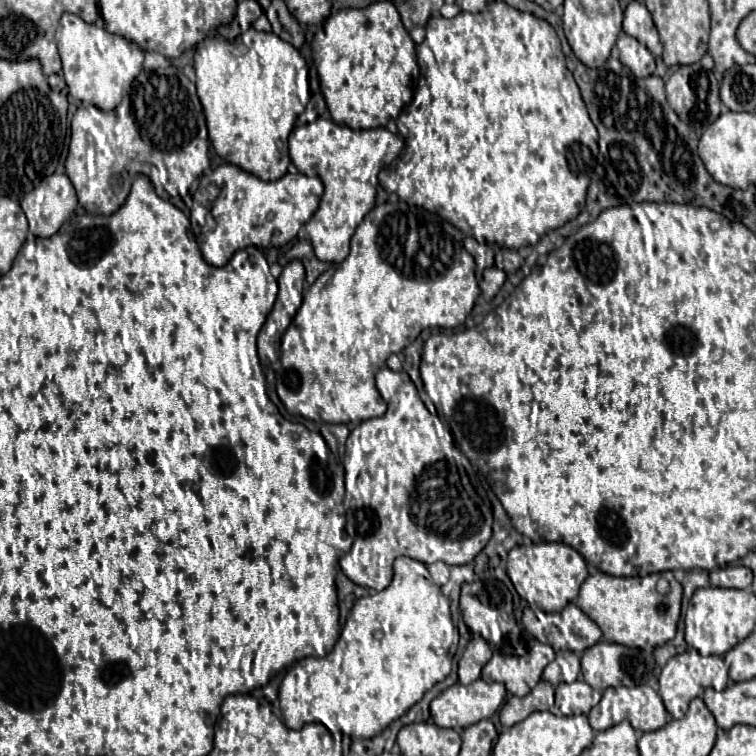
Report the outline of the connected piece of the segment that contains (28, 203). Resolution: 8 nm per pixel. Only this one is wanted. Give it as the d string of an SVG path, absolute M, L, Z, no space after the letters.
M54 173L44 177L44 181L30 191L20 205L28 217L30 233L36 237L50 237L76 209L78 199L66 174Z

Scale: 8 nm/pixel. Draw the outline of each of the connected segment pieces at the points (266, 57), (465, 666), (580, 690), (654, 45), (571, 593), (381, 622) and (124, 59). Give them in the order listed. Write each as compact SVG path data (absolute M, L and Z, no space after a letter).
M250 27L246 33L234 39L234 43L218 37L208 37L202 41L200 49L194 53L196 89L202 103L202 111L208 125L208 137L216 153L236 167L256 175L262 181L280 179L288 165L288 137L311 98L310 74L306 60L300 51L290 43L278 39L274 33L260 33Z
M472 633L472 638L466 645L466 651L462 655L462 659L458 661L458 677L462 685L470 685L472 681L476 681L480 677L482 667L488 663L493 653L491 650L492 645L495 643L486 643L480 635Z
M582 679L574 681L572 685L560 683L556 687L556 704L550 710L555 715L582 715L582 713L588 715L590 709L592 709L592 689Z
M630 1L626 5L626 11L624 11L624 23L622 23L622 29L632 35L634 39L638 39L640 43L646 43L648 51L654 55L654 57L660 57L662 55L662 43L658 39L658 31L652 23L652 17L648 13L648 9L638 3L638 1Z
M534 543L530 547L514 547L508 553L506 571L518 595L546 613L558 613L572 603L578 597L580 585L588 577L588 567L582 555L564 543Z
M398 557L393 563L393 572L394 579L384 591L374 597L360 597L354 603L338 643L326 657L306 657L290 667L278 689L286 727L300 729L304 723L322 723L330 733L336 733L338 727L344 735L368 739L402 717L428 689L451 672L459 633L452 620L450 600L442 595L443 585L432 581L424 563L410 557Z
M64 13L60 19L60 29L56 33L58 52L62 59L64 81L74 99L92 101L102 111L112 111L122 101L122 95L130 89L132 81L142 71L144 51L114 33L108 33L104 27L82 21L72 13Z

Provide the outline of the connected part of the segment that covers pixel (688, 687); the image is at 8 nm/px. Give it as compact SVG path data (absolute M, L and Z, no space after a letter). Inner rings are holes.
M687 644L686 653L672 657L662 673L660 673L660 697L664 701L666 711L672 715L672 719L680 719L688 711L688 703L698 697L700 685L707 688L713 688L716 691L722 691L728 686L728 667L726 666L723 655L700 655L694 651L694 647ZM703 683L703 684L702 684Z

